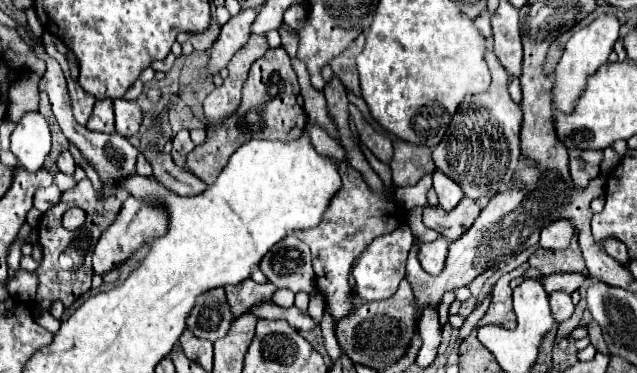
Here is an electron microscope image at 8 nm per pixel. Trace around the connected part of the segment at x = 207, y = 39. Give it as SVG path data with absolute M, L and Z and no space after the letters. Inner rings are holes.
M212 22L212 26L202 34L178 34L178 42L180 44L190 42L194 46L194 50L208 50L216 42L218 34L220 34L220 24Z

